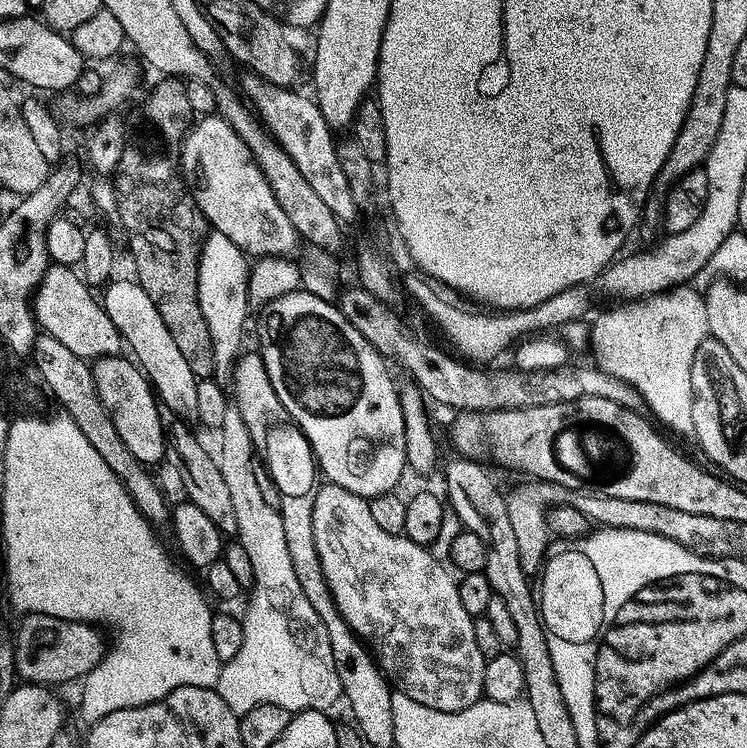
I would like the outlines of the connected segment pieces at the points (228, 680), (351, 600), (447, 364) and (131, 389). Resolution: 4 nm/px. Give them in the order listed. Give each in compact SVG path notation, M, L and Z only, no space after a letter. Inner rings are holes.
M229 407L225 426L220 437L222 438L220 440L220 454L218 452L218 463L223 478L226 478L227 487L231 493L231 501L234 502L234 511L238 520L238 542L246 550L246 554L250 554L250 563L254 565L254 587L250 592L252 605L248 608L248 617L244 616L242 620L245 632L245 642L242 644L242 650L239 651L236 658L221 667L220 681L216 683L215 691L220 693L222 702L226 702L226 706L230 706L230 710L234 710L238 714L250 713L255 708L261 708L267 704L273 704L274 707L280 709L281 713L288 714L293 711L292 704L300 704L296 706L324 706L320 704L332 704L336 699L339 701L342 696L340 675L334 666L334 650L330 650L330 634L326 634L326 626L322 626L322 618L318 618L318 613L314 611L314 606L310 606L310 601L307 600L306 594L302 594L302 586L298 583L298 574L294 574L294 561L290 558L290 545L286 543L286 530L282 526L279 510L269 507L268 503L265 503L265 499L262 498L261 489L258 486L257 479L254 478L254 466L258 463L258 456L255 444L252 441L252 430L242 418L239 407Z
M325 483L317 491L315 501L314 538L334 602L342 618L375 656L393 689L401 696L414 698L418 706L430 706L430 710L446 714L470 710L470 706L485 699L483 683L488 661L478 648L476 620L462 606L457 577L429 549L410 542L405 535L395 536L382 530L374 522L369 501L358 494Z
M354 286L344 297L342 296L339 297L338 307L341 314L350 322L350 326L354 326L354 330L358 330L358 334L362 334L362 338L366 338L366 342L370 342L370 346L374 346L374 350L378 350L378 354L383 356L385 360L393 365L401 364L410 375L414 376L412 378L420 386L429 401L437 400L442 407L453 408L453 413L483 412L487 414L501 410L558 406L566 402L578 402L582 398L590 398L591 396L594 398L606 398L610 402L618 402L618 406L623 408L636 410L641 407L640 395L629 384L614 379L613 376L605 374L604 371L595 366L589 366L589 368L569 366L546 372L521 372L518 370L511 370L512 372L478 372L477 370L479 369L477 367L469 366L470 368L467 368L460 361L446 356L440 349L435 348L434 345L427 344L424 340L419 340L404 325L403 320L394 309L387 308L390 306L385 301L377 299L361 286Z
M111 356L95 361L92 373L98 386L98 394L114 426L118 426L122 442L130 446L130 454L134 454L134 458L138 458L145 466L159 465L167 454L168 437L166 424L164 426L164 420L160 417L162 408L151 381L131 359L124 356Z

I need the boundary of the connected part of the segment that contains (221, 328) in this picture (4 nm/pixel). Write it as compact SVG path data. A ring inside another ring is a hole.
M213 231L203 243L200 258L200 305L210 326L214 342L214 358L217 369L231 369L239 361L244 348L244 327L248 324L250 305L248 284L250 273L249 257L226 234Z

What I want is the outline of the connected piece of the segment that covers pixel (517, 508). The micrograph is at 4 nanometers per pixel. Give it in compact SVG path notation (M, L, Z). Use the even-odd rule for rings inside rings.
M524 482L507 497L510 510L510 522L514 522L514 535L518 538L518 554L522 558L522 570L529 578L541 575L546 563L545 515L550 508L557 505L568 505L588 516L593 525L601 529L617 528L618 530L638 530L639 532L676 532L680 528L680 516L673 512L664 512L664 506L650 502L625 502L623 498L606 498L589 494L587 491L575 492L566 486L547 482Z

